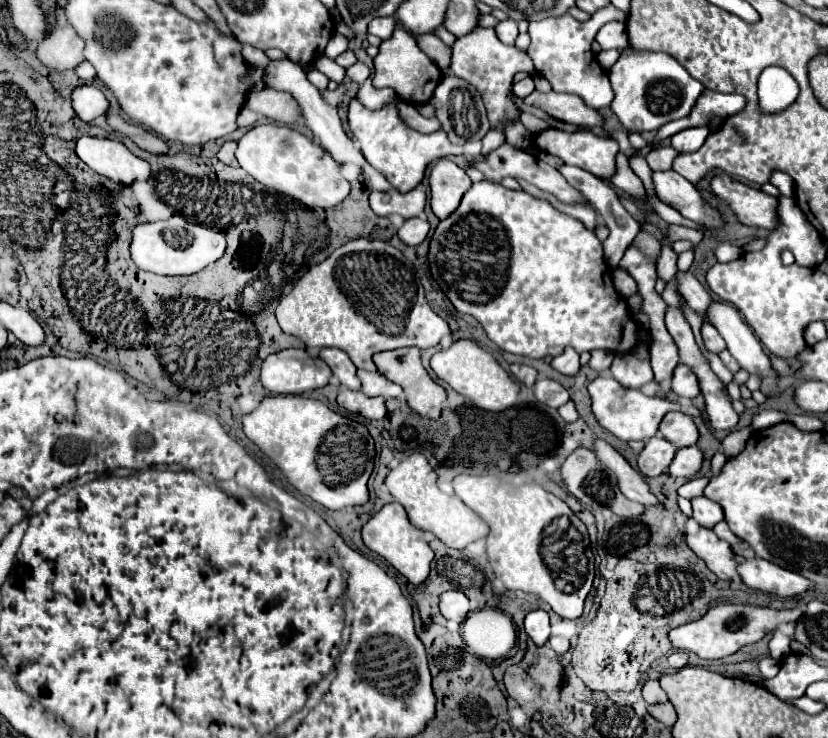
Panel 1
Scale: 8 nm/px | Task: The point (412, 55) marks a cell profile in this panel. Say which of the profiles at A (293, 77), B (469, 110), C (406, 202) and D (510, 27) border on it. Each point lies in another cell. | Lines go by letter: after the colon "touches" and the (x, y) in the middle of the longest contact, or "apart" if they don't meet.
A: apart
B: touches (436, 87)
C: apart
D: apart

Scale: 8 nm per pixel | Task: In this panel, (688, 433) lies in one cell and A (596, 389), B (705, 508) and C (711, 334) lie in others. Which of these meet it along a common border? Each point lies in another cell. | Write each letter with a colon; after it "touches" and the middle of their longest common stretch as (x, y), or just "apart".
A: touches (665, 415)
B: apart
C: apart

